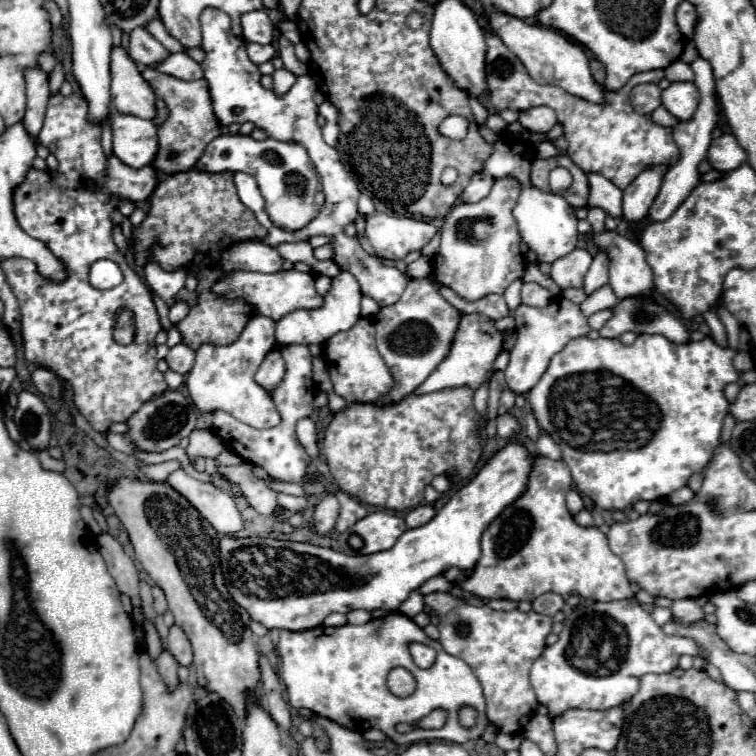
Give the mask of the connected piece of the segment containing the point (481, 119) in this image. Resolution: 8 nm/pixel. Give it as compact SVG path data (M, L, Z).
M469 95L469 105L471 105L471 111L473 111L473 117L475 117L475 121L477 121L477 123L485 123L485 119L487 119L489 111L487 111L487 109L481 105L481 101L479 101L477 97Z

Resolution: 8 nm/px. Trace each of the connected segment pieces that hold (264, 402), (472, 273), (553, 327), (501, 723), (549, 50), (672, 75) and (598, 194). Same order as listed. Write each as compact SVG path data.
M251 315L241 337L231 345L225 345L225 347L211 345L211 343L201 345L197 349L195 365L187 375L187 389L195 407L199 407L201 411L215 411L215 409L227 411L235 419L255 429L279 425L281 415L271 395L253 379L257 367L261 365L261 359L265 359L265 355L273 351L275 345L277 345L275 321L263 315Z
M503 179L497 181L491 189L491 193L477 201L477 203L463 203L463 205L455 205L443 219L443 227L441 231L441 245L439 245L439 253L433 257L433 275L445 285L451 287L459 297L467 299L467 301L477 301L485 295L491 293L503 293L509 283L513 283L515 279L523 277L523 257L521 257L521 237L517 231L517 221L513 219L511 211L515 207L519 195L519 183L517 179Z
M565 297L555 299L545 309L519 305L519 309L515 309L515 321L517 321L517 343L511 349L511 361L505 371L507 389L513 391L515 395L529 393L537 385L537 381L541 379L545 369L549 367L551 357L555 353L559 353L571 339L583 337L589 333L587 317L581 313L579 305L571 303Z
M441 593L425 595L425 603L439 615L439 643L449 655L461 657L481 681L487 699L489 721L505 733L519 733L529 717L537 711L537 697L529 681L529 669L533 661L545 649L545 637L551 633L553 619L535 611L495 611L489 605L473 607L461 599L453 601L453 607L441 617Z
M491 11L487 13L489 17L489 25L491 29L501 37L501 41L521 59L521 63L525 65L527 73L537 81L537 83L549 83L549 85L557 85L561 89L565 89L567 93L581 97L585 101L591 103L607 103L607 89L593 77L591 67L589 67L589 57L585 55L585 51L569 41L563 33L551 29L551 27L543 27L543 25L527 25L523 19L505 15L501 11Z
M677 59L669 67L665 67L665 77L669 81L693 81L693 73L691 73L689 63L685 63L681 59Z
M587 173L589 207L601 207L607 215L619 215L623 191L601 173Z

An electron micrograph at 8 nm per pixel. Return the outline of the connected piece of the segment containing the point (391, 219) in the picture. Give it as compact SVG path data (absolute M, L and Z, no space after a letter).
M376 202L375 215L365 219L365 235L375 247L377 255L387 259L403 259L409 251L423 249L437 227L429 219L419 219L411 215L397 215L393 211L382 211L383 202Z

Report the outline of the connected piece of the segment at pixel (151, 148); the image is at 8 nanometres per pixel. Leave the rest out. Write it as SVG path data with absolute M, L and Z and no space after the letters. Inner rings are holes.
M111 115L113 153L129 167L145 167L157 151L157 127L137 115Z

